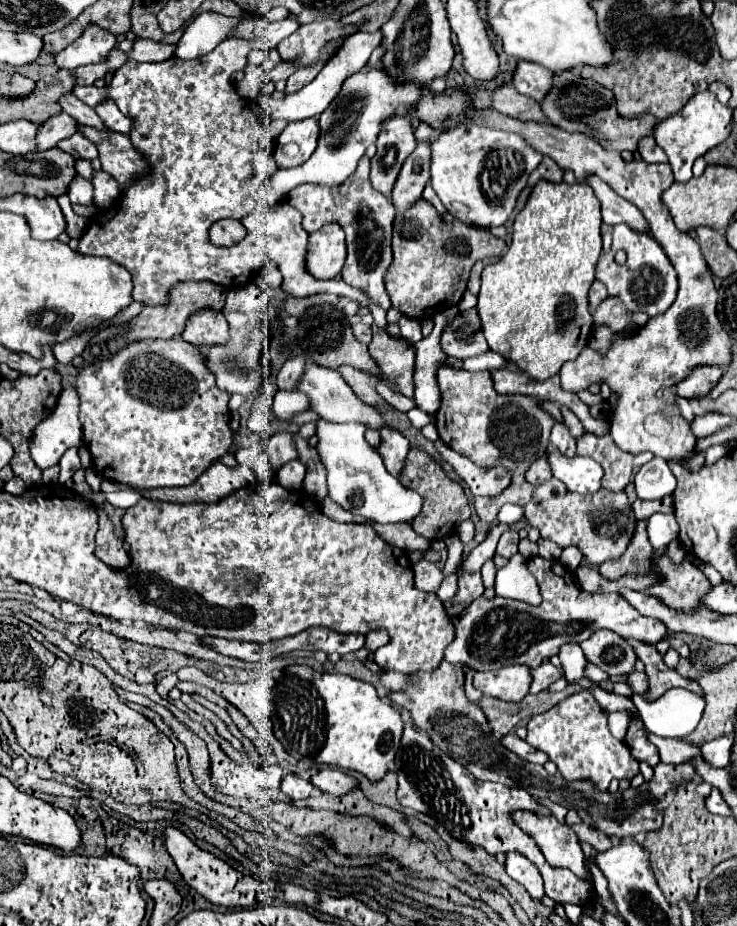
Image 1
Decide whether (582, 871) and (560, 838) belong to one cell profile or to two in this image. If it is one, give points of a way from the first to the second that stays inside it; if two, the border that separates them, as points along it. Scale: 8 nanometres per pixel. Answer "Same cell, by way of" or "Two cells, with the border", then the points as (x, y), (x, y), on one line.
Same cell, by way of (574, 852)

